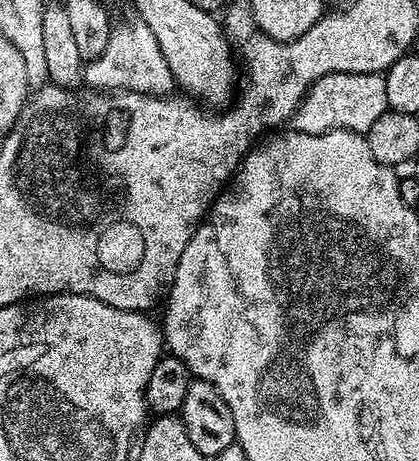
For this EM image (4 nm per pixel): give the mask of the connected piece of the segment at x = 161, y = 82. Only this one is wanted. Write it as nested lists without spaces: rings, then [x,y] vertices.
[[[140,19],[116,24],[111,30],[111,38],[97,59],[83,66],[83,80],[96,91],[131,89],[134,93],[146,93],[152,97],[166,97],[176,88],[173,75],[169,71],[166,55],[153,31]]]

